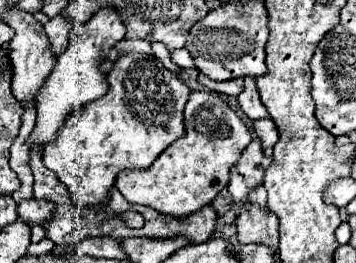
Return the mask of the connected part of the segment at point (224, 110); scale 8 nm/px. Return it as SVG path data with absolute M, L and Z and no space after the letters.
M191 92L185 106L187 134L175 140L147 170L123 170L119 174L119 192L131 202L157 210L167 216L187 216L203 206L227 186L229 172L241 152L251 142L251 132L243 120L229 108L217 92Z

